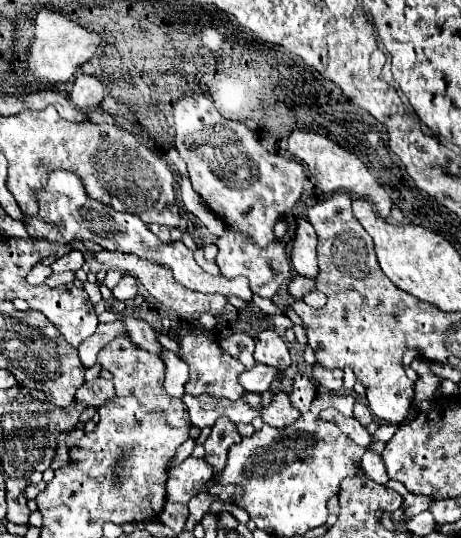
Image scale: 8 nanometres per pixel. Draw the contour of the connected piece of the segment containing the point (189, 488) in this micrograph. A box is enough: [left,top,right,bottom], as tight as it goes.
[167,457,213,505]

